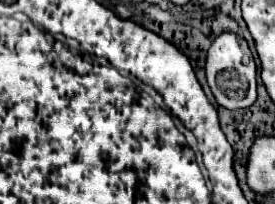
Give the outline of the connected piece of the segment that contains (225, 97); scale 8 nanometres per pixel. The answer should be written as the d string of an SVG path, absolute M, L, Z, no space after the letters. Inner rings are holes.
M223 32L217 36L207 52L207 64L205 64L207 84L217 100L219 106L227 110L245 110L255 104L257 100L257 66L251 56L251 50L247 42L231 32Z

